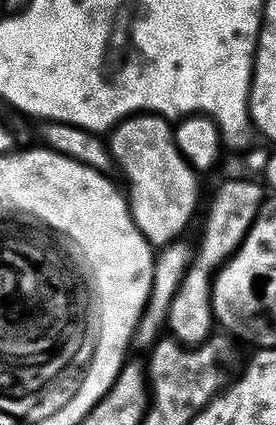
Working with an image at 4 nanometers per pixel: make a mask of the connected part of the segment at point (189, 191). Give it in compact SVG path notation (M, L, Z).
M149 111L141 115L131 115L117 122L112 136L109 138L108 148L114 155L117 168L126 172L130 180L128 188L128 200L130 202L130 214L134 216L136 227L144 234L146 240L154 247L165 247L171 241L181 238L194 208L198 205L198 181L195 170L191 169L178 145L172 136L172 125L165 116L155 115Z

